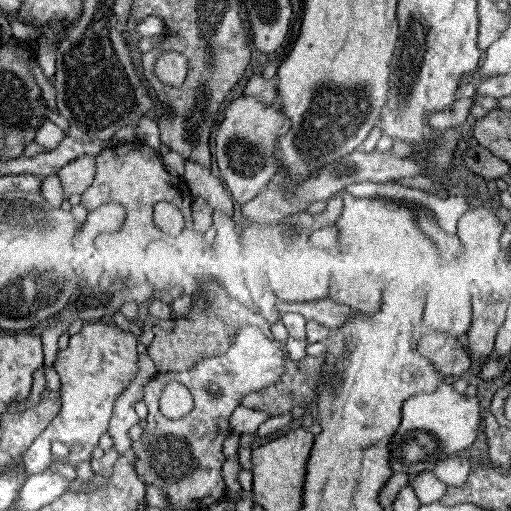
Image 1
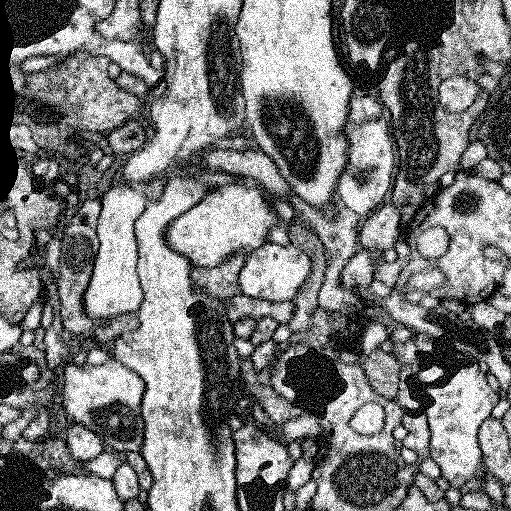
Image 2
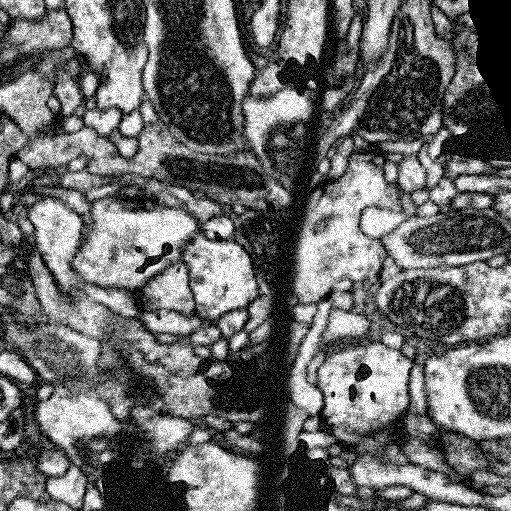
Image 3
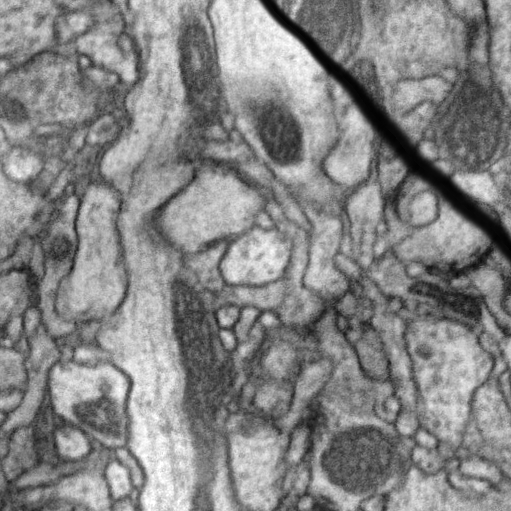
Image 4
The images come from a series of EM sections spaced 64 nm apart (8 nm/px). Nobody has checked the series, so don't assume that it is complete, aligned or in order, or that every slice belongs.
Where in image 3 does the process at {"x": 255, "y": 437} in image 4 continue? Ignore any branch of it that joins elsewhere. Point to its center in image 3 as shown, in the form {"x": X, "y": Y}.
{"x": 210, "y": 484}

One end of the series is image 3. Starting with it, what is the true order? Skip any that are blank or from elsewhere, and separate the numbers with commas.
3, 1, 2, 4

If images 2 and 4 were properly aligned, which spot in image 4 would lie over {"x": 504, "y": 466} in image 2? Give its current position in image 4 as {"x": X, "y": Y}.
{"x": 501, "y": 432}

